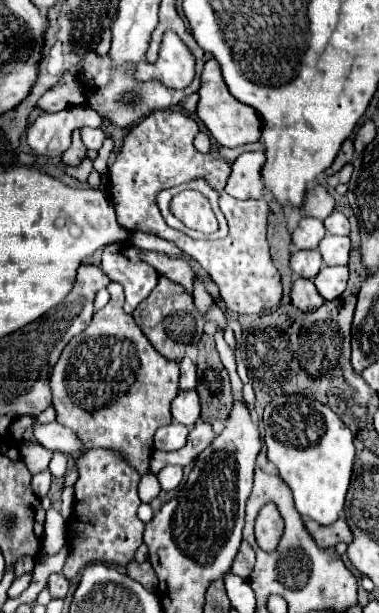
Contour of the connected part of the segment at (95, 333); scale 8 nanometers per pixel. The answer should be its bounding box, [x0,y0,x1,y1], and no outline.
[50,283,180,475]

